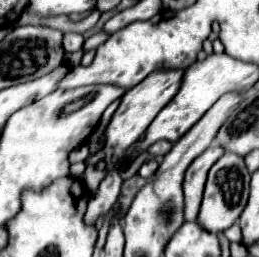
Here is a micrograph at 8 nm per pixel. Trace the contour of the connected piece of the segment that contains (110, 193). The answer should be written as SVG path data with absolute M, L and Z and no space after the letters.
M117 169L107 171L105 179L101 181L97 191L89 199L89 207L87 207L87 213L85 213L87 225L95 225L99 217L105 217L113 209L115 201L121 195L121 185L123 185L123 179L121 179L119 171Z

